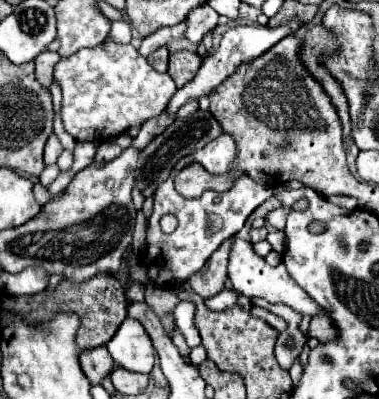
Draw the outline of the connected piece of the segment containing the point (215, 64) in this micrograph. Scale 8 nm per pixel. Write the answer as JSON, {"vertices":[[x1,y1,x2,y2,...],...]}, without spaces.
{"vertices":[[293,18,293,22,285,22,285,24,275,26,275,28,271,28,271,26,233,26,233,28,229,28,229,30,223,34,223,40,221,40,219,48,217,48,215,52,211,52,209,56,203,58,201,68,197,70,195,78,175,92,175,96,171,98,171,102,169,102,169,106,167,106,165,110,173,114,173,112,177,112,189,98,201,98,201,96,211,94,211,90,213,90,215,86,219,86,229,74,233,74,233,70,235,70,241,62,249,62,249,60,261,56,265,50,269,50,271,46,275,46,281,38,293,34,293,32,299,30,299,28,301,28,301,22,297,22,297,18]]}

